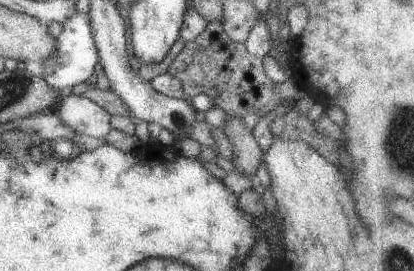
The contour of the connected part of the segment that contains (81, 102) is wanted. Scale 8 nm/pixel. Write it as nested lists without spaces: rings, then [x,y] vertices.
[[[67,91],[60,100],[60,108],[56,115],[77,135],[86,135],[103,140],[113,128],[111,117],[106,109],[96,102],[86,99],[81,93]]]

